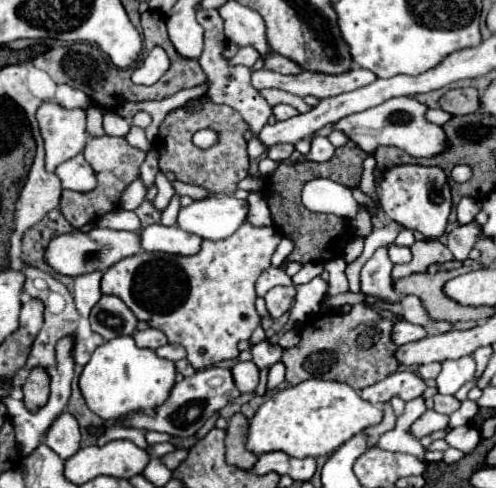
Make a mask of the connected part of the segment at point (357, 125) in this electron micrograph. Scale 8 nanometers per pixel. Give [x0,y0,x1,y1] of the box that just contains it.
[335,96,445,198]

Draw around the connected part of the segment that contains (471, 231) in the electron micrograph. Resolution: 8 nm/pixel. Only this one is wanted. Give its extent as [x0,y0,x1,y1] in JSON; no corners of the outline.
[447,222,479,262]

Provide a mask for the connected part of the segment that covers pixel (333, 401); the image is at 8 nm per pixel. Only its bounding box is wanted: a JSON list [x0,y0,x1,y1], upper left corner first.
[247,378,383,458]

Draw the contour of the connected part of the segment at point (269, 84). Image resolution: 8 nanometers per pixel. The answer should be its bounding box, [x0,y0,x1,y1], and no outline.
[253,68,377,98]

